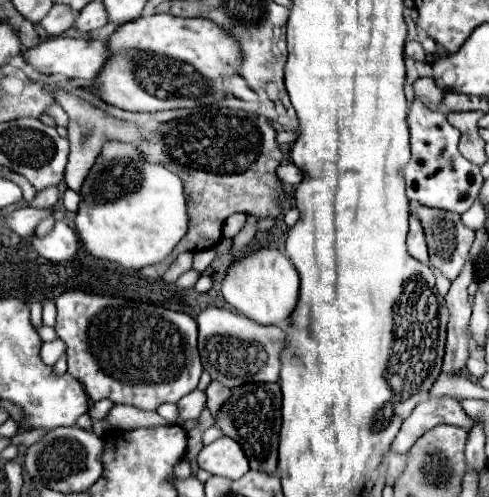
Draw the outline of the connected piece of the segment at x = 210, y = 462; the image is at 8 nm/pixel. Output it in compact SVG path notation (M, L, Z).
M222 436L220 440L208 444L198 454L198 466L210 474L224 478L242 478L250 468L246 462L246 454L236 440Z

